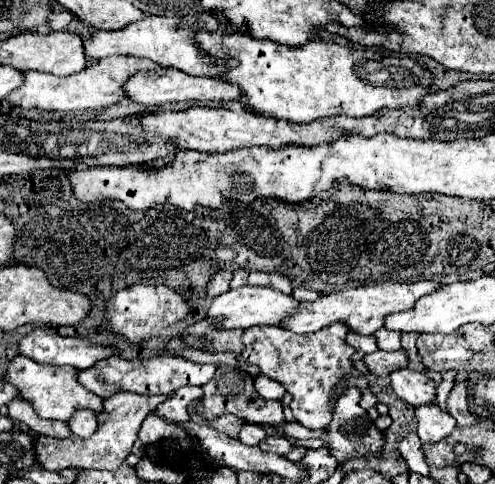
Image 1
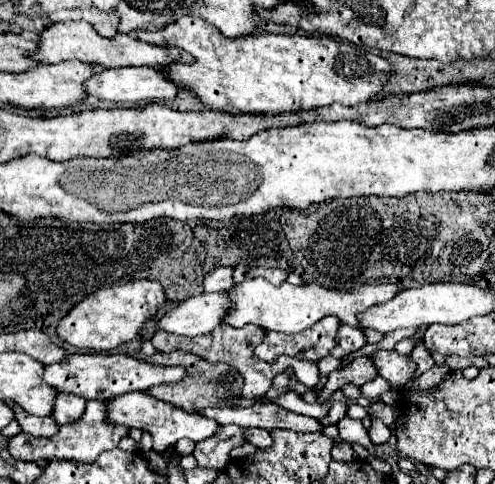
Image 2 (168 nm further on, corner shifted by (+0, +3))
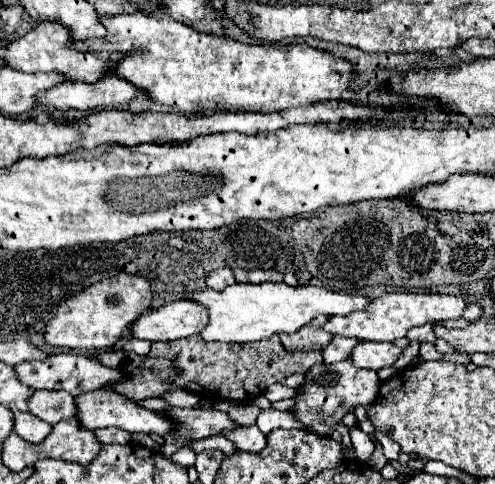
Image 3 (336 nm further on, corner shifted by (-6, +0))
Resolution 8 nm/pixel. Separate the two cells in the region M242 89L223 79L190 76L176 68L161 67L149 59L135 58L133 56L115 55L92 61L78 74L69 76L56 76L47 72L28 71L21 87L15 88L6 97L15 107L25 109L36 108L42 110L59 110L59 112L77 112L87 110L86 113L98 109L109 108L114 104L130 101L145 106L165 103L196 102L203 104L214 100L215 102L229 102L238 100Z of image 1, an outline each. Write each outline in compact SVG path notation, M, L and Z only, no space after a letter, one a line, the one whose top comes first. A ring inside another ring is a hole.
M115 55L89 62L84 70L69 76L28 71L21 87L12 90L6 100L13 103L15 107L36 108L41 113L42 110L59 110L59 112L77 112L77 110L83 112L83 110L87 110L86 113L90 113L122 102L128 104L130 102L126 91L128 80L138 75L138 72L152 72L159 68L162 67L149 59Z
M162 67L152 72L138 72L138 75L133 76L126 84L127 96L130 101L138 102L145 106L153 106L165 103L178 102L196 102L203 104L214 100L215 102L229 102L238 100L242 95L242 89L231 82L223 79L208 78L199 76L190 76L176 68Z

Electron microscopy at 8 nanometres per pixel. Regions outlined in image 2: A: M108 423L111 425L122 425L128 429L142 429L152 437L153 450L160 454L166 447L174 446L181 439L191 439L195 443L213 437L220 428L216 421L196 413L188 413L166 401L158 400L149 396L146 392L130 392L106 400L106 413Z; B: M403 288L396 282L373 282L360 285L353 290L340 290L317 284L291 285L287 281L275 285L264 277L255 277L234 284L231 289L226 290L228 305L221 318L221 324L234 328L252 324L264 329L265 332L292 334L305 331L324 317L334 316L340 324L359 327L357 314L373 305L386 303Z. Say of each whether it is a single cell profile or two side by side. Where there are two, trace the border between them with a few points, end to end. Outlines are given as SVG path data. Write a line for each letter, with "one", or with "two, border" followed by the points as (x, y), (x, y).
A: one
B: one

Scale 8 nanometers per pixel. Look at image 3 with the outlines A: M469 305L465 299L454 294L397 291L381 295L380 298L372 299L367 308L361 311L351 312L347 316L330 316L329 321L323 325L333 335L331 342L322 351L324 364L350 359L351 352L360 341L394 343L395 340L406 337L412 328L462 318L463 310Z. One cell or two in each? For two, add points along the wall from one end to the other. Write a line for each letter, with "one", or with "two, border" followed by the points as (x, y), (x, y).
A: two, border (333, 335), (347, 335), (359, 341)

